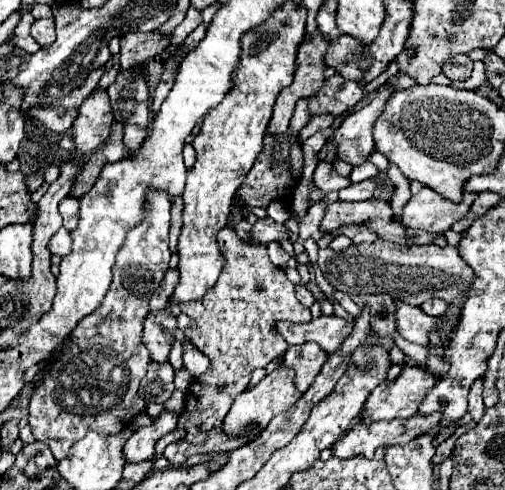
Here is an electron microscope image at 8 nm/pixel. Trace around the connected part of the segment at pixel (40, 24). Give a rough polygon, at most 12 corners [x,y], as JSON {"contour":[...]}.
{"contour":[[37,19],[31,35],[41,49],[55,41],[53,19]]}

